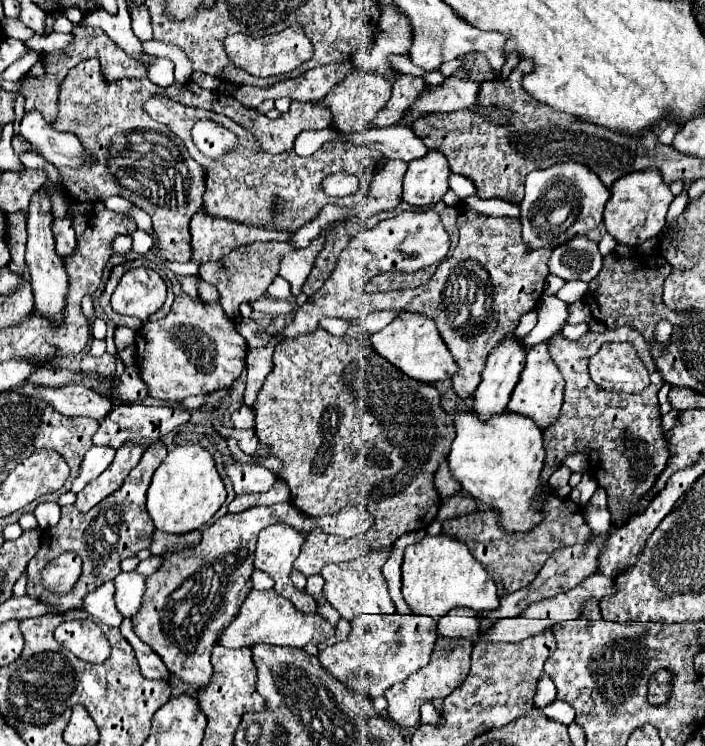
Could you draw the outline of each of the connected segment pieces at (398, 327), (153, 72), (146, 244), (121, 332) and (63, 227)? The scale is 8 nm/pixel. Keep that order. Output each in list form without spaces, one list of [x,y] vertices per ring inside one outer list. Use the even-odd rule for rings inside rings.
[[[400,311],[398,317],[386,325],[382,331],[374,333],[370,337],[372,347],[376,353],[380,353],[384,359],[388,359],[392,365],[396,365],[402,373],[406,373],[408,377],[416,379],[416,381],[428,381],[428,383],[436,383],[442,379],[452,377],[452,373],[456,371],[456,363],[452,361],[452,355],[448,353],[436,323],[420,313],[410,313],[410,311]]]
[[[152,57],[148,63],[148,79],[160,87],[174,83],[174,61],[166,57]]]
[[[136,229],[130,237],[132,237],[132,241],[134,241],[134,247],[132,247],[132,249],[134,249],[140,257],[144,257],[144,255],[152,249],[152,243],[154,243],[154,241],[152,241],[152,237],[150,237],[146,231]]]
[[[116,327],[116,333],[114,333],[114,343],[116,343],[116,349],[124,349],[128,345],[134,345],[134,331],[128,329],[128,327]]]
[[[66,215],[64,219],[56,219],[52,231],[56,237],[56,253],[60,253],[62,257],[70,257],[76,249],[76,233],[70,215]]]

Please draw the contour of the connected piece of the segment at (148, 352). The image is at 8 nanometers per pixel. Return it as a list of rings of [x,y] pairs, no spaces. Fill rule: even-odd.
[[[180,295],[174,299],[172,311],[158,321],[144,321],[142,329],[136,331],[136,363],[140,367],[142,381],[148,387],[148,393],[156,399],[180,403],[188,395],[212,393],[224,387],[230,387],[232,381],[240,375],[244,367],[244,357],[248,353],[248,345],[244,337],[236,331],[236,325],[226,313],[220,309],[220,303],[202,303],[194,301],[188,295]]]

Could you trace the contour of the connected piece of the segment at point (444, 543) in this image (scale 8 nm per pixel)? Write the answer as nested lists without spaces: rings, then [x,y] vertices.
[[[444,533],[432,537],[426,535],[420,543],[406,547],[402,563],[402,593],[416,615],[444,617],[452,607],[470,607],[476,613],[488,613],[498,609],[498,591],[488,571],[472,557],[462,541],[456,541]]]

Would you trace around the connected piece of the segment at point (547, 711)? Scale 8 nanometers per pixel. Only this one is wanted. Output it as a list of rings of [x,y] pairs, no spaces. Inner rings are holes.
[[[554,701],[550,705],[546,705],[544,709],[540,709],[546,717],[552,717],[554,721],[560,721],[564,725],[570,725],[574,721],[574,709],[564,703],[564,701]]]

